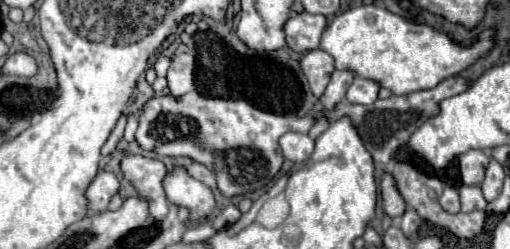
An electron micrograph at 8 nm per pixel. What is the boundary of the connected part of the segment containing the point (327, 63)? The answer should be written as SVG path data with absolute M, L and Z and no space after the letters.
M315 49L311 53L305 53L299 61L303 75L307 77L311 91L315 93L315 97L321 97L327 83L329 83L329 75L333 73L333 57L321 49Z

